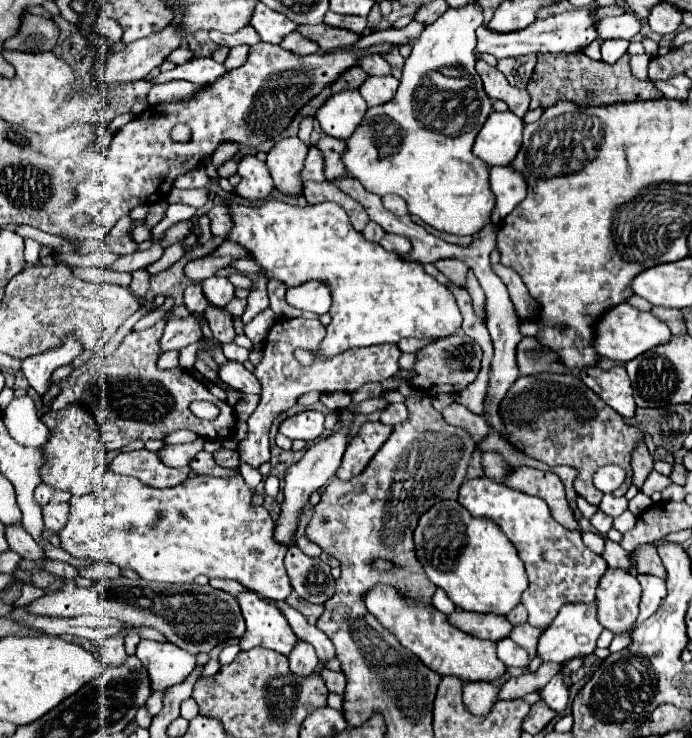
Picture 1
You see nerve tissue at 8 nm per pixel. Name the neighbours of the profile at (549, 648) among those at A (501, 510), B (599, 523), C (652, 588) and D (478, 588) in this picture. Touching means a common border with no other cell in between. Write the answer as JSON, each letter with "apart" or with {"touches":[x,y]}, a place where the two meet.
{"A":{"touches":[565,605]},"B":"apart","C":"apart","D":"apart"}

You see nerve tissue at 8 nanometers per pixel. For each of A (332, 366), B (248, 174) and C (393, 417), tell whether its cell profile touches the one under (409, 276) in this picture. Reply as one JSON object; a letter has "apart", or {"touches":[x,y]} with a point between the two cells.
{"A":{"touches":[335,355]},"B":{"touches":[254,201]},"C":"apart"}

